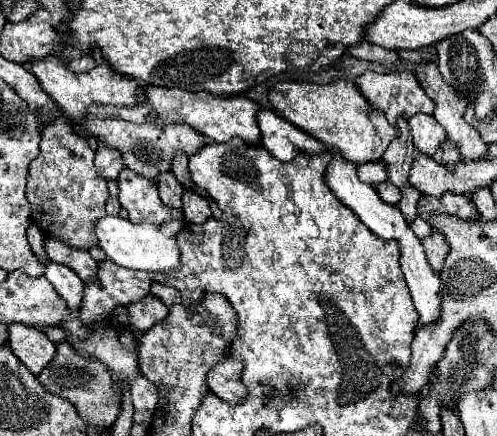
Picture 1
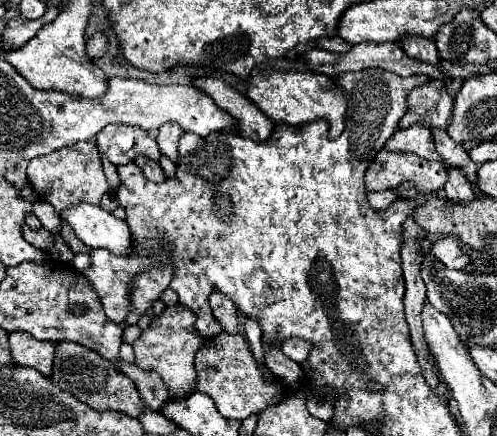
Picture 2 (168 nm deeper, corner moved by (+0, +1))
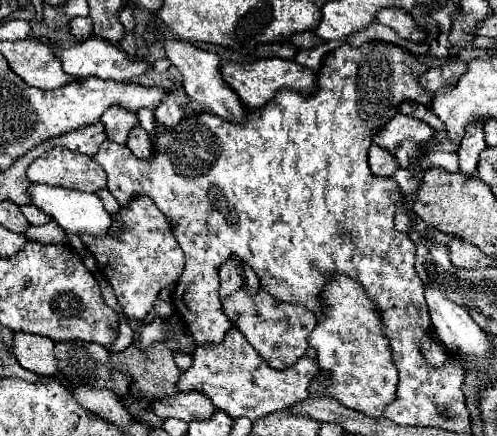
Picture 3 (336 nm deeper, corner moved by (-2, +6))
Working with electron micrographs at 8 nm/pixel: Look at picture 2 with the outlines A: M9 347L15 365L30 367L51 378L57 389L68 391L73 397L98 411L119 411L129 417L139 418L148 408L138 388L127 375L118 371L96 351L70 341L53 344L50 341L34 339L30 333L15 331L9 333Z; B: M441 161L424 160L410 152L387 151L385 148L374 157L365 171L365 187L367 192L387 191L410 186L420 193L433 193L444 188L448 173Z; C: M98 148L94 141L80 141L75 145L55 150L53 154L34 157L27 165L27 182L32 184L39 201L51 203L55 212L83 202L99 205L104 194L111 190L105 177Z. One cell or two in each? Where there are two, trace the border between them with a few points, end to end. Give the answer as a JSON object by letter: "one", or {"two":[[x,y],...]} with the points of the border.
{"A":{"two":[[55,344],[52,361],[51,377]]},"B":"one","C":"one"}

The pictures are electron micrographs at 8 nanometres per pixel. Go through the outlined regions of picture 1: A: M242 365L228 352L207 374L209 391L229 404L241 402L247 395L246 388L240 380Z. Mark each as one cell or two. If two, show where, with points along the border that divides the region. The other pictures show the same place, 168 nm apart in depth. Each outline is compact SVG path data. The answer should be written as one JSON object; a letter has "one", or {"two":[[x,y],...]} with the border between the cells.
{"A":"one"}

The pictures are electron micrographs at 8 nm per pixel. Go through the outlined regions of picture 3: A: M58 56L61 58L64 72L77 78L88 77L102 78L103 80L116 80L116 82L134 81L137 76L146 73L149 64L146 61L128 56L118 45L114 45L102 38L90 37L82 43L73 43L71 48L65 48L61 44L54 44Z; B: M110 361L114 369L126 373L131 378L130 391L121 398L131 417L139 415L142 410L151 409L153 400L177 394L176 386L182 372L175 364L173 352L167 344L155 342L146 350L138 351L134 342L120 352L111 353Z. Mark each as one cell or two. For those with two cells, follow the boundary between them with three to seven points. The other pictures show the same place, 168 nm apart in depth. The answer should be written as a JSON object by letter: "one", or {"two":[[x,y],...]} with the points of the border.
{"A":"one","B":"one"}

